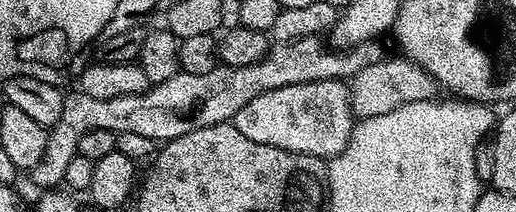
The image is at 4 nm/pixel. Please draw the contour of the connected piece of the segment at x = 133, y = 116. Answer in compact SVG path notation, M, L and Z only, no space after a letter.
M305 37L304 39L296 39L295 41L283 41L281 43L274 43L270 46L270 51L264 55L264 59L260 59L256 63L248 63L248 67L232 67L231 65L224 65L219 63L212 71L208 71L204 75L188 75L187 73L179 72L172 75L172 79L168 79L159 85L151 85L149 89L145 89L140 95L119 95L117 99L92 99L92 95L84 95L81 91L73 91L74 93L67 92L64 96L64 111L62 118L48 132L48 143L44 147L44 159L40 159L40 163L36 163L36 167L28 170L28 177L32 184L38 188L38 191L53 190L55 187L61 186L64 182L64 170L68 167L68 163L72 163L72 159L78 156L78 148L80 147L80 138L87 131L112 131L115 135L123 133L124 131L133 131L144 135L148 139L152 139L155 143L165 143L176 139L180 135L188 135L188 131L194 131L200 127L208 127L209 125L224 125L233 122L236 111L240 111L240 107L244 107L244 103L249 103L251 99L256 99L256 95L264 95L264 91L276 91L276 87L292 87L296 83L316 83L317 81L346 81L351 77L355 77L358 72L364 67L368 67L372 63L383 60L384 52L378 46L377 40L364 41L359 45L352 45L349 47L342 47L338 49L329 49L325 45L325 40L322 37Z

